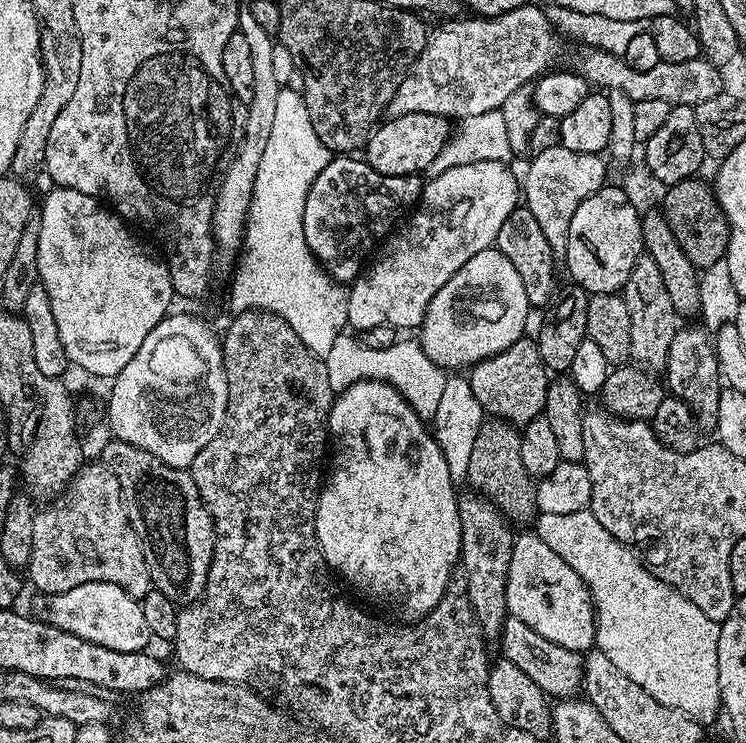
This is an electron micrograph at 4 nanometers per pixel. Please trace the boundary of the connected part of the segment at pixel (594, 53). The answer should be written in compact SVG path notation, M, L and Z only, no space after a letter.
M585 47L580 56L578 71L589 85L600 90L611 90L626 94L632 100L642 98L662 98L662 102L677 104L698 105L706 102L706 98L714 98L725 91L726 84L720 77L721 69L703 58L690 62L674 62L673 64L660 63L650 70L630 70L621 57L604 49Z

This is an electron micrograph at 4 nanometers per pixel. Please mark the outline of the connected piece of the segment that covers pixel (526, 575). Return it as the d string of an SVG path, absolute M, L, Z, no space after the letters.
M528 530L512 541L510 570L506 574L507 615L526 622L534 634L542 634L550 642L571 652L587 653L596 643L596 610L594 596L578 573L535 531Z

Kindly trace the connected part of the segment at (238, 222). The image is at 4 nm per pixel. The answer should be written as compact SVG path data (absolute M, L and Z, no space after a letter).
M248 10L241 11L238 30L250 45L250 59L253 64L253 95L245 105L246 116L242 118L240 139L234 155L227 161L222 175L218 180L214 214L212 215L212 237L217 249L228 256L235 257L238 249L244 242L244 226L248 222L248 211L254 194L254 178L258 178L258 162L262 158L262 150L266 150L267 139L270 138L271 125L274 122L275 104L280 93L281 85L277 82L272 59L274 55L274 37L266 34L254 22L252 13Z

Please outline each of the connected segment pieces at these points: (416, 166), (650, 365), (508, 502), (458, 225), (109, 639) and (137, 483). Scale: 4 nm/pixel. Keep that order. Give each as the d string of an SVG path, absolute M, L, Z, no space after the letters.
M402 114L385 119L368 138L368 165L378 170L378 174L387 176L415 176L427 173L431 162L438 158L449 140L448 124L449 121L438 114Z
M641 254L634 270L630 270L630 278L624 284L622 295L630 310L630 350L632 360L639 367L660 374L667 369L670 358L670 342L674 342L674 334L678 327L678 317L674 310L674 302L670 302L670 294L658 271L658 262L647 254Z
M485 419L470 453L470 470L466 481L469 489L485 496L509 521L531 521L537 515L534 477L522 466L521 429L507 420Z
M478 161L454 166L429 179L411 209L408 228L393 231L379 245L376 261L374 256L351 281L347 289L348 328L357 328L360 334L383 324L397 330L419 329L434 294L438 294L474 254L495 245L502 222L516 209L521 196L518 176L500 162Z
M84 582L66 592L35 593L33 597L31 615L84 641L127 653L145 651L152 642L140 600L114 583Z
M115 438L109 441L104 448L103 459L114 474L114 478L118 478L124 495L125 508L132 514L140 512L140 520L144 523L143 535L146 537L144 557L152 579L152 588L166 594L166 598L170 598L177 606L187 606L199 600L204 594L204 584L208 581L216 535L212 529L212 516L208 512L208 507L202 502L198 486L194 486L191 471L163 464L158 458L154 458L154 454L146 450L138 450L138 446L130 446L130 442L122 442Z

